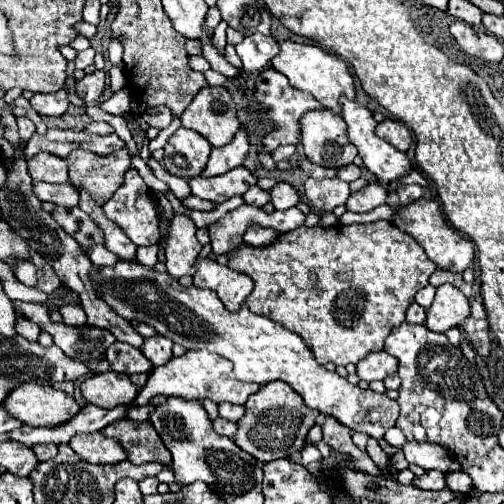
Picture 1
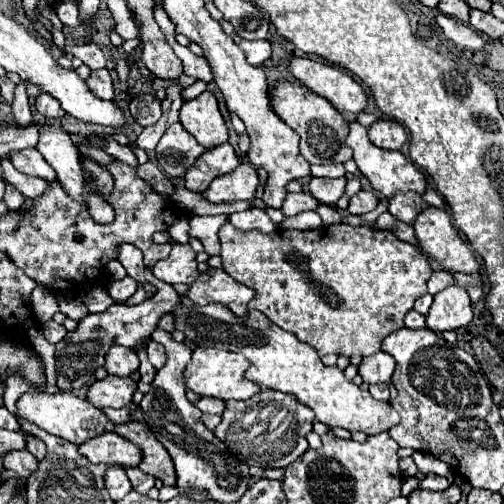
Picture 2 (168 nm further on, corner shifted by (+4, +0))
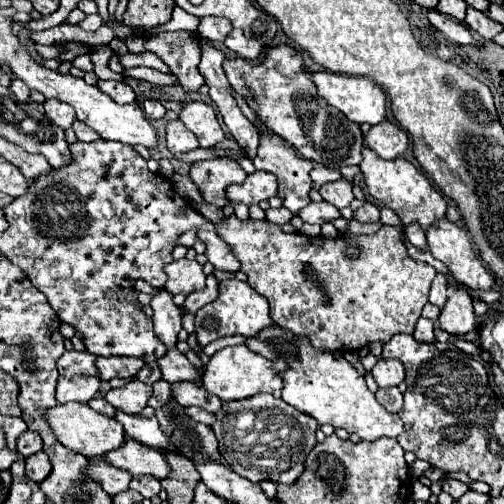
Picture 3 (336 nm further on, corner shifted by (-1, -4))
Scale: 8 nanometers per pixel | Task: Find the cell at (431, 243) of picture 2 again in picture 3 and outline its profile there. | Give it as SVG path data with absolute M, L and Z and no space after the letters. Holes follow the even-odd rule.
M439 218L427 230L427 246L461 284L479 290L489 290L493 286L493 274L475 254L467 230L459 228L447 218Z

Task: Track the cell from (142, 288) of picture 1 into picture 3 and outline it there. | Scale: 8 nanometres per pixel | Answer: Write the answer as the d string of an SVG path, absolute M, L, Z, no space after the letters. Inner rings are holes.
M279 326L263 328L261 334L247 338L245 346L251 352L269 356L273 360L287 360L289 368L279 372L283 378L281 398L299 412L313 416L319 424L331 424L333 428L343 428L349 434L355 432L361 440L377 440L381 436L397 438L401 432L405 432L405 424L399 420L399 414L387 412L375 400L375 394L367 388L365 378L345 358L337 360L331 352L317 350L309 340Z

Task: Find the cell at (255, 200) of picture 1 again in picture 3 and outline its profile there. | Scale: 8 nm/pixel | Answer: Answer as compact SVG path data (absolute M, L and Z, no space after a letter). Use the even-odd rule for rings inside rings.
M255 112L255 126L259 130L259 152L255 156L255 168L257 170L269 170L271 174L275 174L277 182L279 182L279 196L283 200L283 206L297 214L301 208L305 208L305 204L309 204L309 190L311 190L311 176L309 172L313 170L313 162L305 160L291 144L287 144L281 136L277 136L275 132L271 132L261 118Z

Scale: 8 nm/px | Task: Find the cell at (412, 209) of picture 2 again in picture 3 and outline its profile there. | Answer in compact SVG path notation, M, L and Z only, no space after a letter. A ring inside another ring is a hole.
M411 222L405 226L405 236L409 238L409 242L421 250L427 250L427 240L425 240L425 232L423 228L419 228L417 222Z

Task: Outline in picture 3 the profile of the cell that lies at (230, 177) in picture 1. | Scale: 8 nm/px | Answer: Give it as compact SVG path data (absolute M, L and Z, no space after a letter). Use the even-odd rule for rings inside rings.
M255 170L253 174L247 176L243 184L231 184L225 188L227 194L227 204L225 210L233 214L235 204L259 204L261 200L269 200L271 196L277 194L277 178L271 172Z

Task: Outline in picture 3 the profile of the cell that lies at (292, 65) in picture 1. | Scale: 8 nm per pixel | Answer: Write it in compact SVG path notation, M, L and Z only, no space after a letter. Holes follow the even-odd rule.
M313 72L311 80L319 96L339 108L351 122L379 124L385 120L385 92L369 78Z

